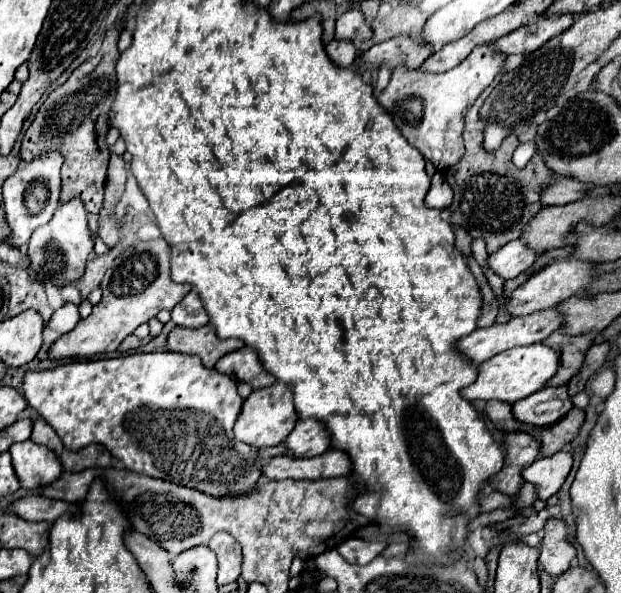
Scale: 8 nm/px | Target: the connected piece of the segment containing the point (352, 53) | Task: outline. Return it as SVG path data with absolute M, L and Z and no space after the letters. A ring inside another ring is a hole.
M330 41L326 45L326 53L330 57L330 61L334 61L334 65L338 67L350 67L356 59L356 47L350 41Z

